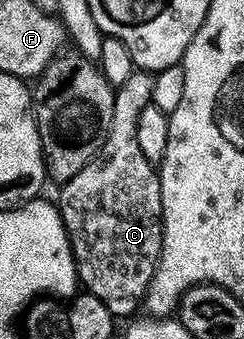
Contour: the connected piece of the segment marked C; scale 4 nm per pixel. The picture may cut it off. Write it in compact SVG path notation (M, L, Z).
M137 70L117 86L122 94L116 95L113 102L113 122L109 122L109 134L101 150L87 163L85 170L81 170L81 174L73 174L73 178L69 178L58 189L57 207L63 216L63 225L71 243L79 284L88 293L99 298L115 318L131 318L136 315L135 311L140 311L163 249L161 182L156 165L145 158L144 151L137 142L138 116L147 104L152 103L155 78L154 72Z

